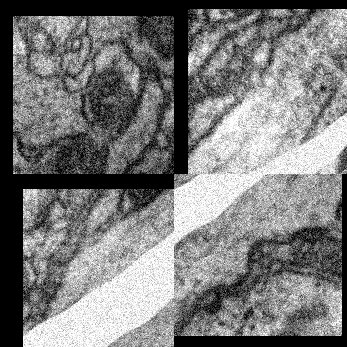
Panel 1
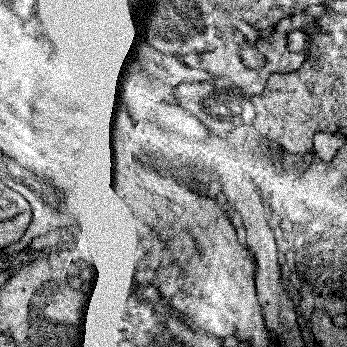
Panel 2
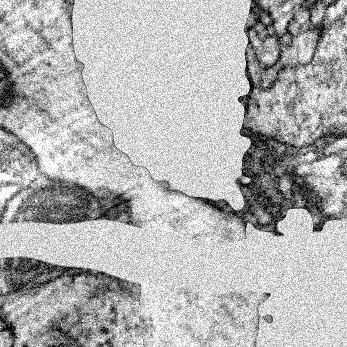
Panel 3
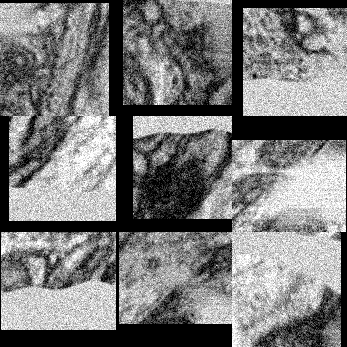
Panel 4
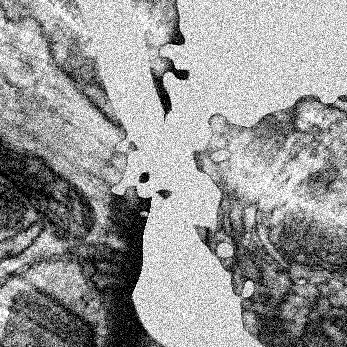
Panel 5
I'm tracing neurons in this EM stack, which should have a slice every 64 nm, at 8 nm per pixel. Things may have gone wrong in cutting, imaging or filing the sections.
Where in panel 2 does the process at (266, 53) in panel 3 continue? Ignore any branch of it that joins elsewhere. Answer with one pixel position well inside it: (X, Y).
(252, 59)

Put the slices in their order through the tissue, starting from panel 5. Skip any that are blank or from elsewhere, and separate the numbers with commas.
5, 4, 2, 1, 3

